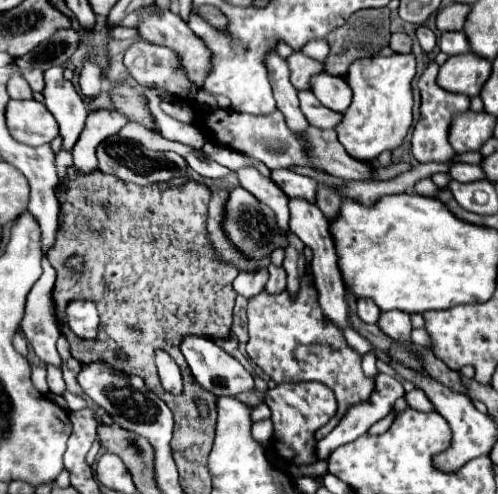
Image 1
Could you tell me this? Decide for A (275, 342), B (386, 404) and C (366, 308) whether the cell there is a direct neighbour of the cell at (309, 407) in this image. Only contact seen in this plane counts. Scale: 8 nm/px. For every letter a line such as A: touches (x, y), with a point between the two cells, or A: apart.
A: touches (327, 387)
B: touches (315, 451)
C: apart

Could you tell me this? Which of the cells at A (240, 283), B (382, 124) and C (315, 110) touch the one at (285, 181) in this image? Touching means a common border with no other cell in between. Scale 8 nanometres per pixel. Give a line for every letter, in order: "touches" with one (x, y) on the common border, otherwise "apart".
A: apart
B: apart
C: apart

